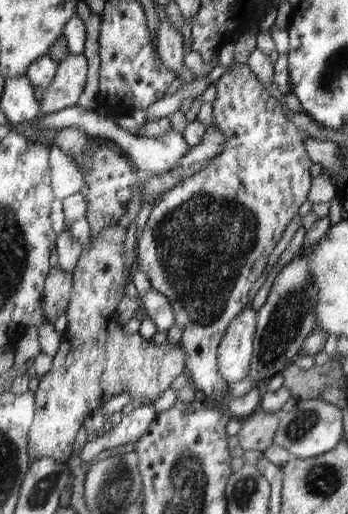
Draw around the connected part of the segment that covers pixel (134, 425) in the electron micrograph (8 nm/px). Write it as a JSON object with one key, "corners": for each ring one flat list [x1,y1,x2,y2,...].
{"corners":[[135,405,134,410,121,417,121,422,111,427,110,434,86,442,81,450,80,457,82,468,84,464,96,457,104,449,116,448,118,445,135,443,149,430,150,422,156,417,157,411,152,405]]}

